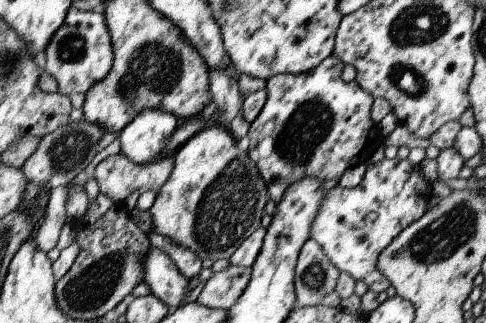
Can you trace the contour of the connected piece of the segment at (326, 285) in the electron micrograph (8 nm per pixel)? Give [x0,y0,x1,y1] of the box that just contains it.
[295,239,340,307]

